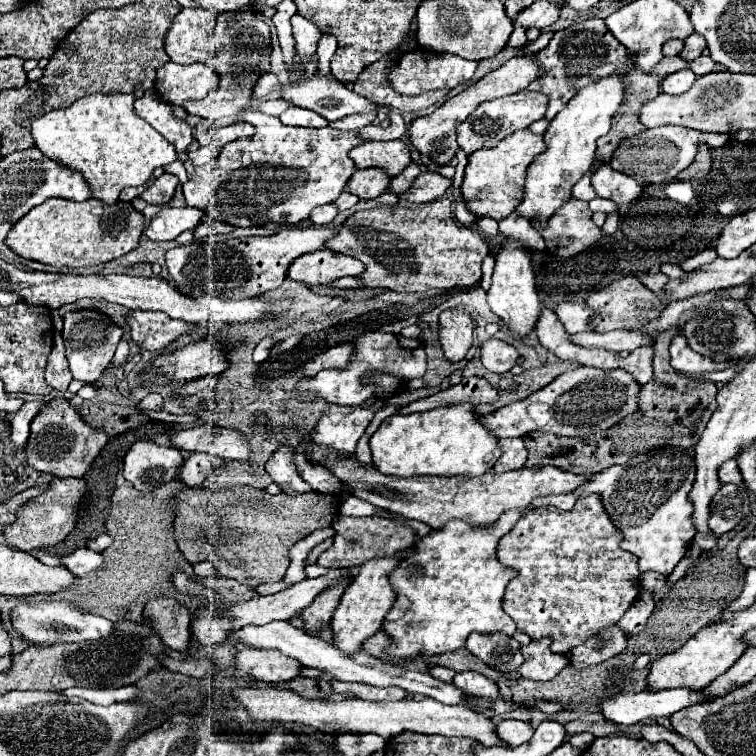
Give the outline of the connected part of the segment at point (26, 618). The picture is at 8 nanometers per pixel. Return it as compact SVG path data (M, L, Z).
M45 602L39 606L17 606L13 610L13 628L31 644L39 646L51 646L51 644L61 644L61 642L83 642L83 640L99 640L109 634L113 634L113 622L89 614L89 612L79 612L73 604L67 602Z

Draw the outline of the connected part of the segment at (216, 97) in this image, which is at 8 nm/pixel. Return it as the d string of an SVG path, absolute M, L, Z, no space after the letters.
M223 12L217 16L217 26L213 32L217 40L217 56L213 58L215 72L219 76L219 86L199 102L183 102L187 114L203 116L209 120L219 120L227 116L237 116L251 104L251 94L257 78L269 70L271 44L269 44L269 24L259 20L253 12Z

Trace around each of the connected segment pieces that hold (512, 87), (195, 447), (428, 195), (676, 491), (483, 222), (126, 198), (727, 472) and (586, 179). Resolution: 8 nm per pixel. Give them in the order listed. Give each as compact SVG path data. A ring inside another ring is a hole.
M521 54L511 58L507 64L503 64L501 68L489 72L487 76L483 76L479 82L471 84L469 88L465 88L463 92L459 92L457 96L449 98L441 108L437 108L433 114L415 118L409 126L409 140L411 146L415 150L419 150L421 156L429 156L437 166L447 166L451 162L451 158L457 154L459 144L457 144L457 126L461 122L467 120L467 116L483 102L501 98L501 96L509 96L509 94L517 94L521 90L525 90L533 80L541 78L543 72L535 62L535 54Z
M195 426L169 434L171 446L187 452L207 452L225 460L243 460L247 458L247 440L235 430Z
M423 172L417 176L413 188L407 194L403 194L403 198L415 204L427 204L431 200L441 198L449 188L451 188L449 178L441 176L439 172Z
M693 448L673 450L671 458L673 460L631 460L629 464L609 466L593 474L591 480L575 488L575 492L537 498L531 506L557 506L559 510L571 510L579 496L601 496L611 522L617 530L623 532L623 550L639 558L639 570L655 570L669 576L685 556L697 532L691 520L693 504L689 500L689 492L695 480Z
M477 216L477 226L483 234L487 236L495 236L499 232L499 226L497 226L497 220L493 218L487 218L487 216Z
M145 182L145 184L141 184L141 186L135 186L135 188L125 188L123 192L121 192L121 201L123 202L131 202L133 198L137 198L137 196L141 196L147 188L151 186L151 182Z
M735 460L723 462L723 464L717 468L717 474L719 474L719 482L721 482L721 484L737 484L737 486L743 484L741 472L739 472Z
M591 166L589 168L589 172L585 172L585 176L573 186L573 196L577 198L577 200L593 200L597 194L595 194L595 190L593 190L593 186L591 186L591 172L593 172L595 168Z

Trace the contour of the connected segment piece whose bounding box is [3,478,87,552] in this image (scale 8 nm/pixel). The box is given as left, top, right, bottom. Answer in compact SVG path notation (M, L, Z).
M53 478L51 488L47 494L39 496L39 500L31 500L31 504L25 504L19 508L19 516L11 528L5 528L3 534L7 538L7 544L11 544L17 550L35 550L45 546L55 546L57 542L65 540L65 536L75 528L79 514L77 506L81 502L81 496L85 494L85 480L79 478Z

